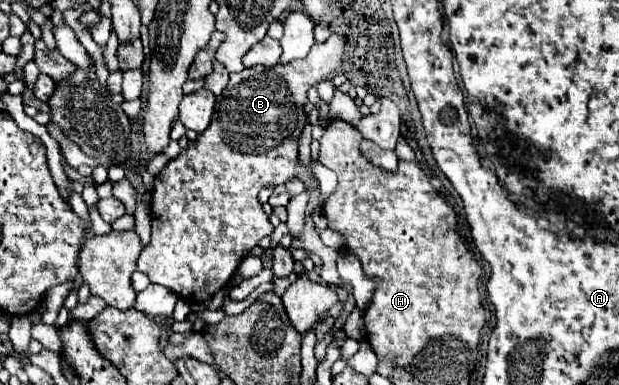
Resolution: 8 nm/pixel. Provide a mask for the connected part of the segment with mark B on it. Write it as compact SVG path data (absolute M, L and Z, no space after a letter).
M331 34L327 42L313 44L311 52L303 60L289 64L275 64L271 68L253 66L239 74L231 74L227 90L217 96L215 114L209 128L199 134L189 148L171 160L163 172L155 176L151 198L151 242L139 256L139 270L169 288L173 294L185 300L189 294L193 300L207 300L229 284L239 268L245 252L255 248L263 236L269 236L273 226L259 204L259 190L265 186L279 186L295 176L297 166L297 140L305 126L307 90L317 86L329 74L339 72L343 62L345 40L339 34Z

